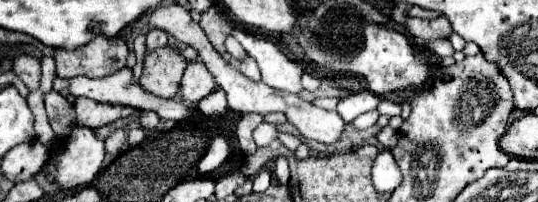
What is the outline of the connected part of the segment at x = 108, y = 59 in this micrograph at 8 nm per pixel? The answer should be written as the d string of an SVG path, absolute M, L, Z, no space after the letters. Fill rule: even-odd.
M98 31L94 33L94 39L84 47L78 47L74 51L54 51L56 75L62 79L70 79L76 75L84 75L90 79L106 77L126 65L126 55L128 45L124 37L106 37Z

